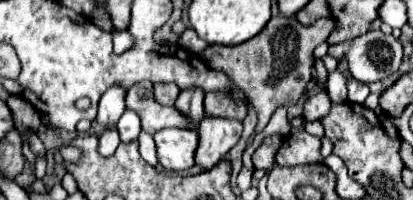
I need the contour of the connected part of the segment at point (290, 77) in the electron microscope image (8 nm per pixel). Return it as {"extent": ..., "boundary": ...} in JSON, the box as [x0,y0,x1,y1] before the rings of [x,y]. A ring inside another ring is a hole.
{"extent":[200,17,334,133],"boundary":[[[272,17],[264,27],[260,37],[252,37],[252,41],[244,41],[244,45],[208,45],[200,57],[216,71],[224,71],[246,95],[246,99],[258,111],[256,133],[260,133],[270,115],[278,105],[294,105],[306,91],[306,85],[312,79],[312,51],[329,37],[334,28],[331,17],[321,18],[312,25],[300,25],[296,17]]]}

